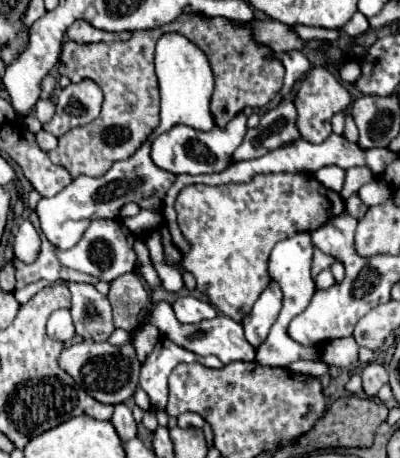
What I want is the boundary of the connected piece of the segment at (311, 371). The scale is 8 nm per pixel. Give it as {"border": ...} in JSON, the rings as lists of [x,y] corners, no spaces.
{"border":[[[297,360],[289,366],[289,370],[307,376],[323,376],[329,372],[329,364],[323,360]]]}

